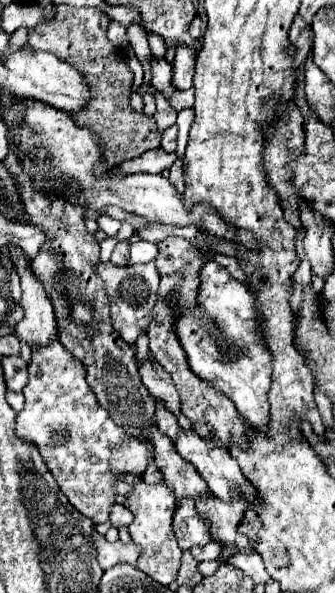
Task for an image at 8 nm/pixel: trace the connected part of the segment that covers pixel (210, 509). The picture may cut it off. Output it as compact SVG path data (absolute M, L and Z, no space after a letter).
M212 494L196 500L196 510L210 520L210 536L218 538L220 544L234 544L240 552L252 550L250 540L236 530L246 510L246 502L238 496L232 502L224 502Z

